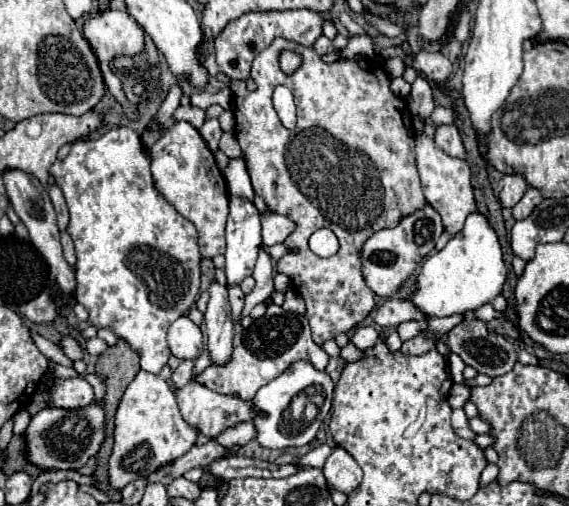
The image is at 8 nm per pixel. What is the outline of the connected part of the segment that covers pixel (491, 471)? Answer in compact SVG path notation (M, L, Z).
M487 463L487 467L481 471L481 477L479 477L479 485L485 487L489 483L493 483L497 479L497 465L495 463Z

